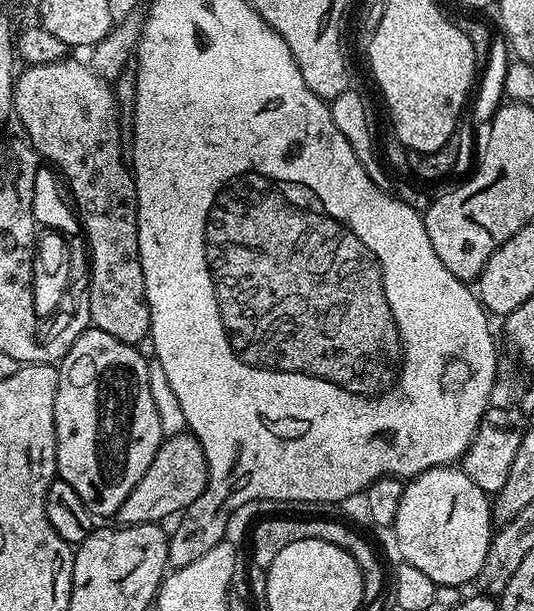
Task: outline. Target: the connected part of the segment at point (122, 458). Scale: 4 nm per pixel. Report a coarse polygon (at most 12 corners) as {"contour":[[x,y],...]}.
{"contour":[[91,326],[54,398],[56,471],[115,517],[165,439],[139,347]]}

